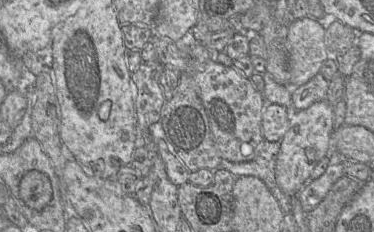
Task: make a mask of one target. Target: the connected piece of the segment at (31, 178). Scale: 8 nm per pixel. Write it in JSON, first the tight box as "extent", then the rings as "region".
{"extent":[19,172,52,210],"region":[[[27,172],[19,185],[21,201],[35,210],[42,210],[52,198],[49,178],[42,172]]]}

